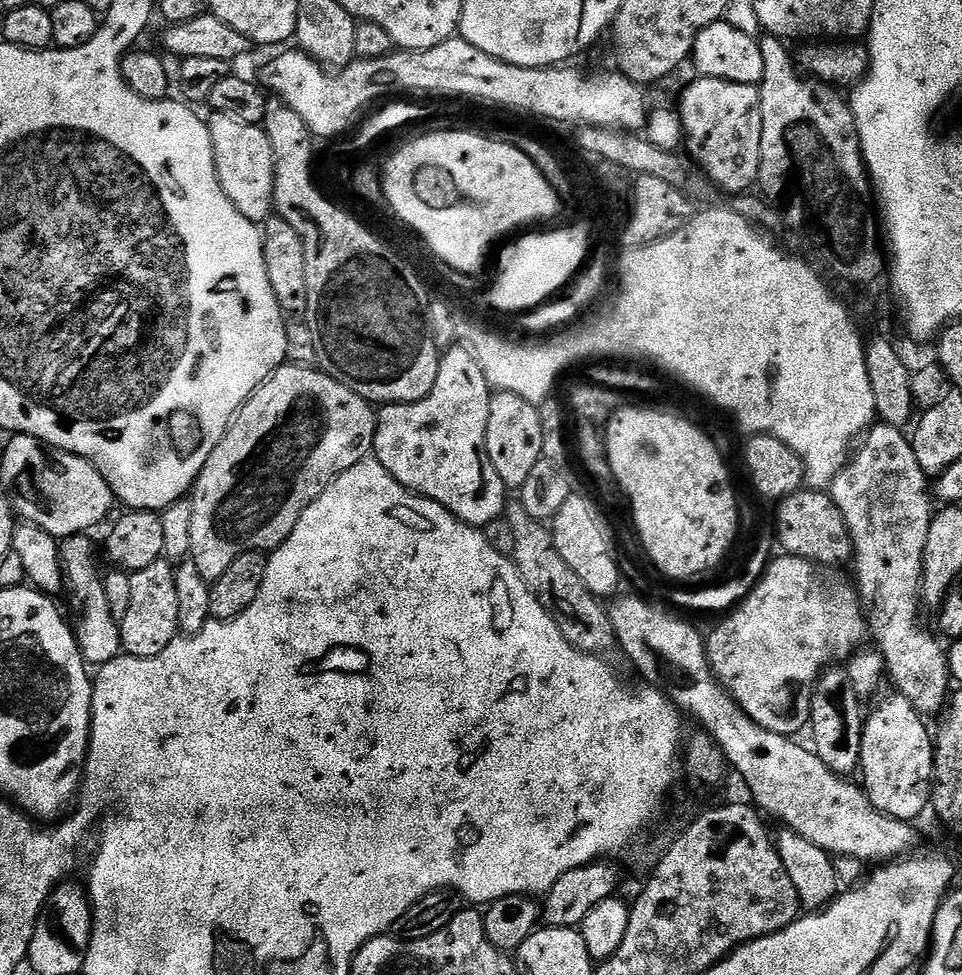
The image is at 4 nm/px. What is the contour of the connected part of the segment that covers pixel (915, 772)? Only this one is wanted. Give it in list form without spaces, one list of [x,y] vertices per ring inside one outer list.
[[[891,695],[867,713],[858,772],[864,775],[864,793],[877,810],[895,820],[916,822],[930,804],[936,757],[934,736],[924,725],[925,717],[906,697]]]

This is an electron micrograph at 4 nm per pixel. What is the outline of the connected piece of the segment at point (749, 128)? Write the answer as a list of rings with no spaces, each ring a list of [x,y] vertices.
[[[700,76],[680,96],[678,119],[682,129],[682,144],[691,163],[697,164],[699,171],[707,176],[713,189],[744,194],[760,179],[760,159],[762,158],[762,110],[760,109],[760,89],[754,84],[726,82],[722,78]]]

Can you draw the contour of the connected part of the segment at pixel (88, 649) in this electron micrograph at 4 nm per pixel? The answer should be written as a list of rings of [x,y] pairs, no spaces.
[[[88,534],[69,536],[62,544],[62,563],[67,587],[72,588],[72,596],[81,608],[80,621],[74,624],[76,641],[80,644],[80,653],[92,666],[109,664],[115,656],[121,655],[120,625],[117,617],[112,615],[110,602],[106,602],[104,576],[96,565],[96,548],[92,545],[93,537]]]

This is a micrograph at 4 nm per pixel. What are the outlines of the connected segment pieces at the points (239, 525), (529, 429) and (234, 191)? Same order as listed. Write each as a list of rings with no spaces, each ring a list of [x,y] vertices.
[[[285,364],[264,385],[244,403],[244,407],[236,414],[236,419],[232,421],[228,433],[218,442],[218,446],[210,454],[206,466],[202,466],[200,476],[190,492],[192,501],[192,513],[194,522],[190,522],[190,542],[192,543],[192,555],[190,563],[198,566],[198,574],[209,582],[222,578],[226,570],[242,554],[247,552],[271,553],[273,550],[280,548],[290,538],[294,526],[298,526],[298,518],[306,509],[308,509],[318,497],[325,492],[339,476],[346,470],[358,466],[358,462],[369,459],[373,455],[374,449],[372,443],[376,437],[376,417],[377,409],[369,401],[362,399],[354,390],[342,386],[332,376],[327,376],[324,371],[316,366],[305,366],[302,364]]]
[[[496,392],[490,406],[486,450],[505,489],[519,490],[526,478],[530,478],[530,470],[534,470],[534,466],[544,459],[544,431],[539,407],[526,402],[526,398],[518,398],[518,394]]]
[[[212,112],[209,117],[206,123],[210,130],[218,182],[226,198],[234,202],[238,214],[257,226],[263,225],[273,215],[272,195],[276,189],[276,159],[268,135],[259,124],[237,122],[234,118],[226,118],[226,114],[221,112]]]

